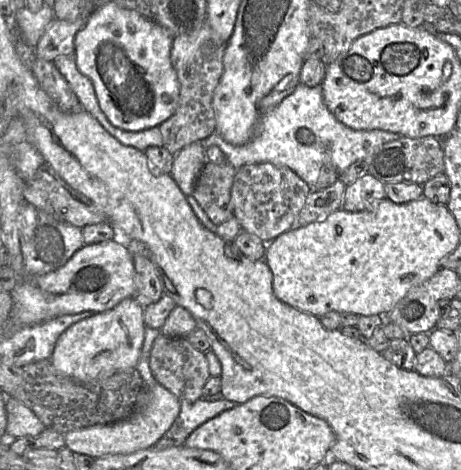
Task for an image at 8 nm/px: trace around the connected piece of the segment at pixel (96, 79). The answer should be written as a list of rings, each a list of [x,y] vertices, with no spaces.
[[[110,1],[105,5],[99,7],[94,12],[92,12],[86,19],[85,24],[77,32],[75,36],[74,44],[75,44],[76,65],[79,71],[92,81],[99,106],[102,112],[105,114],[108,121],[113,126],[125,131],[133,131],[133,132],[143,131],[153,127],[159,127],[159,125],[162,122],[166,121],[174,114],[174,112],[178,107],[178,101],[180,95],[180,83],[170,58],[173,40],[174,37],[165,28],[142,16],[137,11],[119,7],[115,3],[115,1]]]

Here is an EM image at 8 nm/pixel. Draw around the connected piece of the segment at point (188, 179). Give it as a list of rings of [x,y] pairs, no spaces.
[[[200,141],[185,146],[174,156],[170,175],[185,196],[192,194],[205,162],[206,152]]]

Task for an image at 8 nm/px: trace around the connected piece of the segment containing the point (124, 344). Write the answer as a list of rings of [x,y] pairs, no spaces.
[[[136,296],[128,297],[112,309],[94,313],[71,325],[58,338],[50,360],[58,372],[78,382],[101,380],[118,371],[136,368],[144,341],[144,330],[143,304]]]

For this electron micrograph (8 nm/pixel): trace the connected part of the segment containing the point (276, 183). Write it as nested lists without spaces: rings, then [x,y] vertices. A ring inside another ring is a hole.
[[[264,162],[245,164],[237,169],[231,188],[232,213],[241,229],[271,242],[294,227],[306,197],[311,192],[307,183],[291,169]]]

